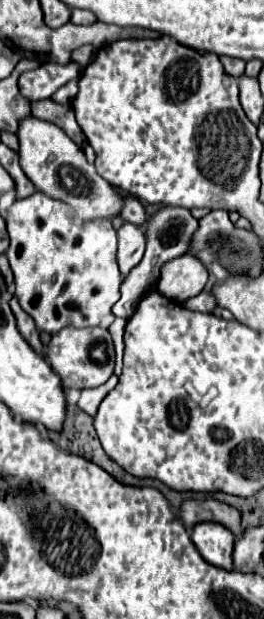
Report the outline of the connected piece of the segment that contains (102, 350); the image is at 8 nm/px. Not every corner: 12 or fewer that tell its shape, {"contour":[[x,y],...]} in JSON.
{"contour":[[65,326],[47,360],[63,386],[109,380],[115,346],[107,328]]}

